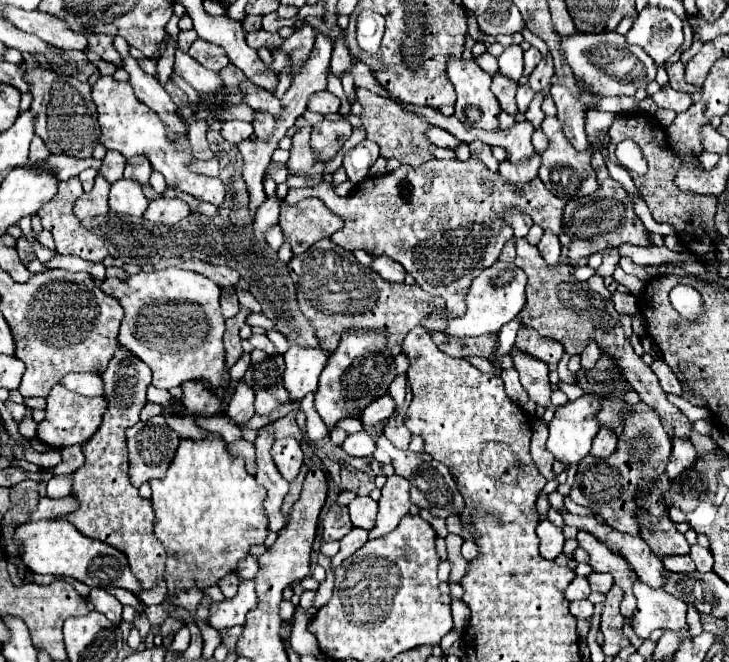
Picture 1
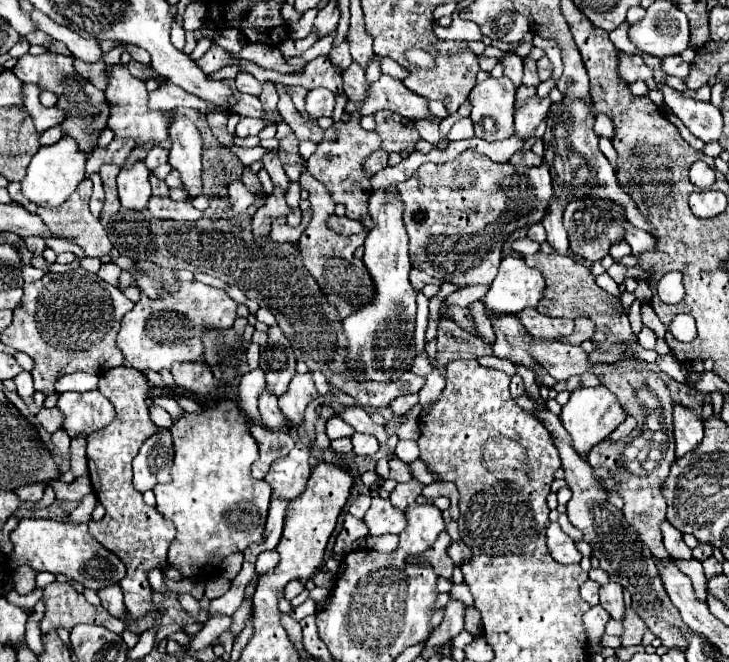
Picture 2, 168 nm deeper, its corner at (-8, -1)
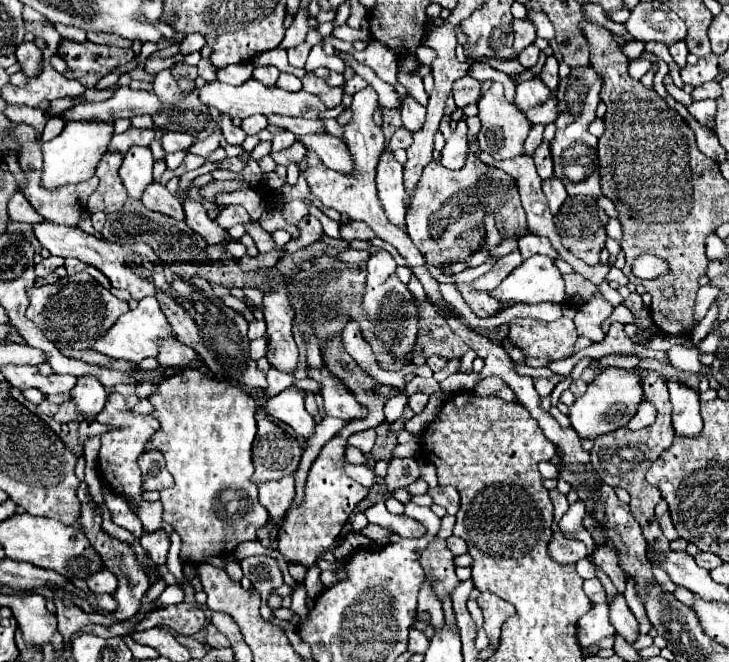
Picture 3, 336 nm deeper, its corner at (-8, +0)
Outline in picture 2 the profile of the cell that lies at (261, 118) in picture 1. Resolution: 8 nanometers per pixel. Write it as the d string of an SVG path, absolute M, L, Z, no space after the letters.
M269 81L263 83L263 93L259 95L259 99L261 99L263 109L265 109L265 117L263 117L265 125L275 125L275 119L271 119L271 115L277 113L277 99L279 97L275 93L275 87Z

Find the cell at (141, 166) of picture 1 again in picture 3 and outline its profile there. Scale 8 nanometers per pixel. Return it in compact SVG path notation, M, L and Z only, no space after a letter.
M165 132L161 142L163 142L165 152L171 154L177 150L187 150L189 146L193 146L197 142L197 138L193 138L191 134L185 134L185 132Z

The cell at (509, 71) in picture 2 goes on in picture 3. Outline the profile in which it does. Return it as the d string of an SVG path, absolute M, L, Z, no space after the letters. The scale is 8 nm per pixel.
M525 18L525 20L513 20L513 34L515 34L515 44L513 44L513 48L515 48L515 52L519 54L523 48L527 48L529 44L533 44L535 42L535 26L531 24L531 20L529 18Z

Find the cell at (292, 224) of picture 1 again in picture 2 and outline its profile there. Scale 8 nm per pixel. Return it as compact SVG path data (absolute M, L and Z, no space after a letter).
M335 213L327 219L327 227L339 235L355 235L363 229L363 225L359 221L351 221L349 217L345 217L345 215L339 217Z

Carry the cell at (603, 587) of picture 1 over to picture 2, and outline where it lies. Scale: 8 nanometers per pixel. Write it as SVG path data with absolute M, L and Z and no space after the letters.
M617 583L601 585L599 597L601 597L603 609L605 609L613 619L623 619L623 615L625 615L625 607L623 607L623 587L619 587Z

